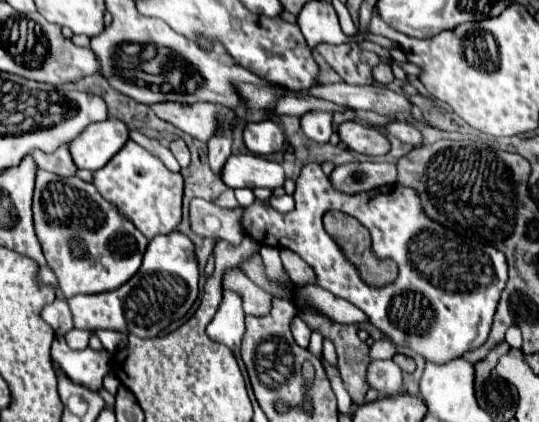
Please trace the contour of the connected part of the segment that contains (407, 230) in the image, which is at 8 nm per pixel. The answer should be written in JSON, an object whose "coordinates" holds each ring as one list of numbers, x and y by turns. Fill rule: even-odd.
{"coordinates":[[319,164,303,166,293,198,295,210,289,214,279,214,255,200,243,214,245,232,261,244,295,250,313,266,319,286,361,308,375,328,425,360,445,364,471,350,481,322,481,308,497,308,506,286,508,265,501,251,427,220,413,188,393,184,355,196,333,192,329,176,323,174],[327,210,341,210,369,228,373,254,381,259,393,258,399,266,399,278,393,284,371,288,359,278,341,248,323,230,321,218]]}

